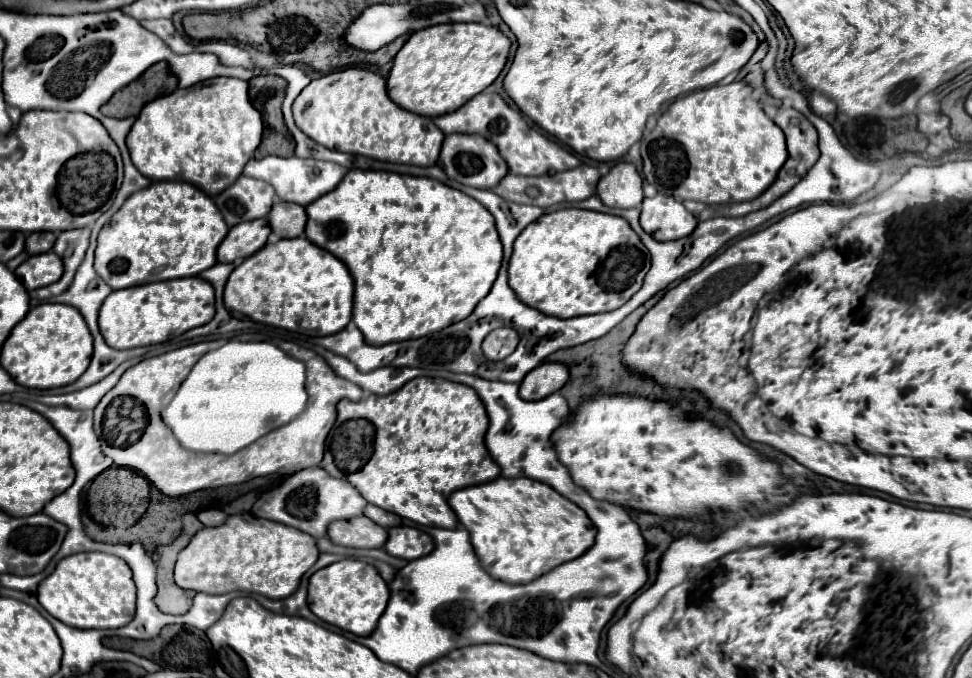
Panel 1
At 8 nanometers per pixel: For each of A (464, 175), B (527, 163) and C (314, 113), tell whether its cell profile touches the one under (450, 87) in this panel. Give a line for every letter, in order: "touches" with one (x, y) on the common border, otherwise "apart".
A: apart
B: touches (458, 107)
C: touches (401, 106)

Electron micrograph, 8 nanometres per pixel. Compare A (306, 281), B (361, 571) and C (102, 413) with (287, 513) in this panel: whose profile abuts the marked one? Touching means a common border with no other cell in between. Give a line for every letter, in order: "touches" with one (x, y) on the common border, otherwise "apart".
A: apart
B: apart
C: touches (308, 467)

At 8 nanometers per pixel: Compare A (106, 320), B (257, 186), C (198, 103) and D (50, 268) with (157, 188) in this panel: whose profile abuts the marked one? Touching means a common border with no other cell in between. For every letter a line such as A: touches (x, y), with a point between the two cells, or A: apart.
A: touches (155, 281)
B: touches (220, 213)
C: touches (186, 182)
D: apart

